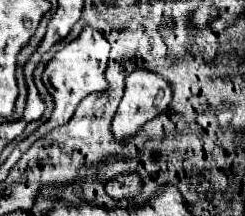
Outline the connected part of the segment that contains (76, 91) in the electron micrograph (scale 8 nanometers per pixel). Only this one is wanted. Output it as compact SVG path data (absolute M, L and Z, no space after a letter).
M84 27L82 33L72 43L64 45L46 63L44 73L42 73L42 81L46 83L50 95L54 97L54 115L58 115L58 119L62 119L62 125L70 121L74 109L78 107L78 103L86 95L104 91L108 87L108 81L104 79L108 53L110 53L110 45L108 45L106 37L100 31L92 29L92 27Z

